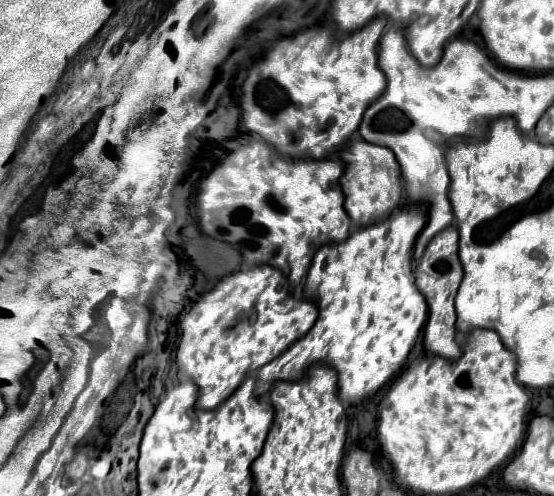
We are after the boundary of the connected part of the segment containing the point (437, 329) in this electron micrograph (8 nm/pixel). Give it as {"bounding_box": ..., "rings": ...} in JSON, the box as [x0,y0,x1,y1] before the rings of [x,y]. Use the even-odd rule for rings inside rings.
{"bounding_box":[416,226,462,360],"rings":[[[454,226],[444,228],[436,234],[424,250],[424,256],[416,268],[416,286],[424,294],[428,302],[428,324],[424,328],[424,346],[442,356],[456,360],[460,356],[460,346],[456,344],[456,312],[454,312],[454,296],[462,280],[462,266],[458,260],[458,230]]]}

